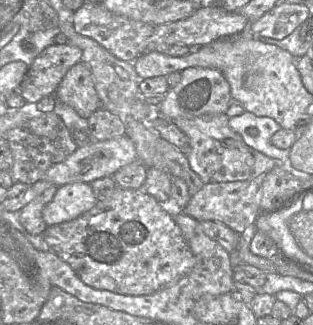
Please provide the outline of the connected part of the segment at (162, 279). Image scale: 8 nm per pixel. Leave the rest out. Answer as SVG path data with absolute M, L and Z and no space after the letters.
M117 187L109 198L98 201L91 210L80 217L47 226L42 236L48 249L68 263L86 285L122 295L155 293L187 275L196 263L181 229L170 213L169 205L159 203L143 189Z

